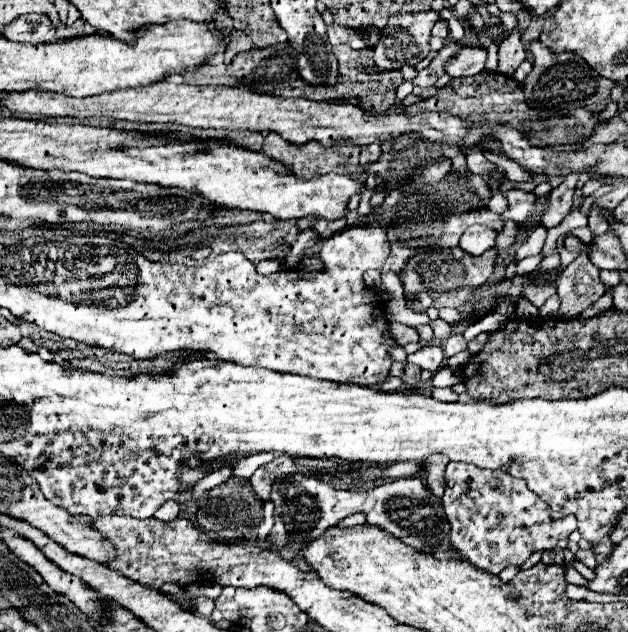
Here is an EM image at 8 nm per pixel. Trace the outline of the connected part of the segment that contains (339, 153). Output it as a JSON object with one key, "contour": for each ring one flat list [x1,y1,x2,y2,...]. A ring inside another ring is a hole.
{"contour":[[269,132,263,144,263,152,267,156,283,162,291,172,305,176,305,178,315,176,315,174,325,174,325,172,337,172,337,174,347,174,347,176,355,174,359,170,359,150,361,148,357,148,357,144,333,144,333,148,321,148,317,140,309,144,301,144,301,148,297,148,297,144,289,144,277,132]]}

